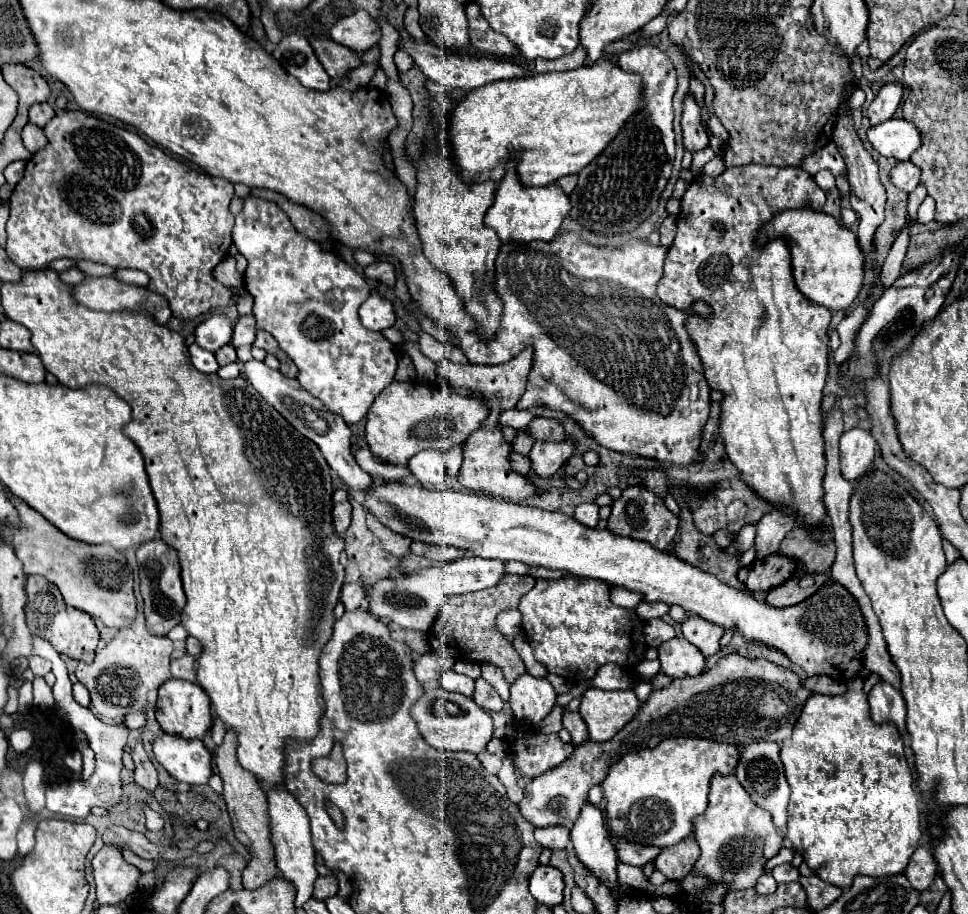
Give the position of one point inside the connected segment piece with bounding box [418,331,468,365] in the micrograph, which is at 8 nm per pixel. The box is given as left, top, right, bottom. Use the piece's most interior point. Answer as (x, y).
(431, 347)

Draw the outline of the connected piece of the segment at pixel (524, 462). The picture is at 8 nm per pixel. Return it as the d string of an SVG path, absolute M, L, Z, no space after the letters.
M512 451L510 457L508 457L508 461L510 461L512 471L514 473L520 473L522 477L528 477L532 473L532 459L528 455L522 455L522 453Z

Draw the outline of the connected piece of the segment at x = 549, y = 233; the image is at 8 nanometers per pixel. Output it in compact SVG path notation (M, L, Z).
M508 173L508 177L504 177L504 181L496 189L496 197L492 207L486 211L484 225L494 229L502 243L530 243L536 239L550 241L558 235L558 229L568 211L570 211L570 201L556 183L546 187L520 189L520 185L516 185L516 177Z

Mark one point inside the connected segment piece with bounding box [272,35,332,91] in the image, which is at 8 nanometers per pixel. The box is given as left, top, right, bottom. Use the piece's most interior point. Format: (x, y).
(294, 53)

